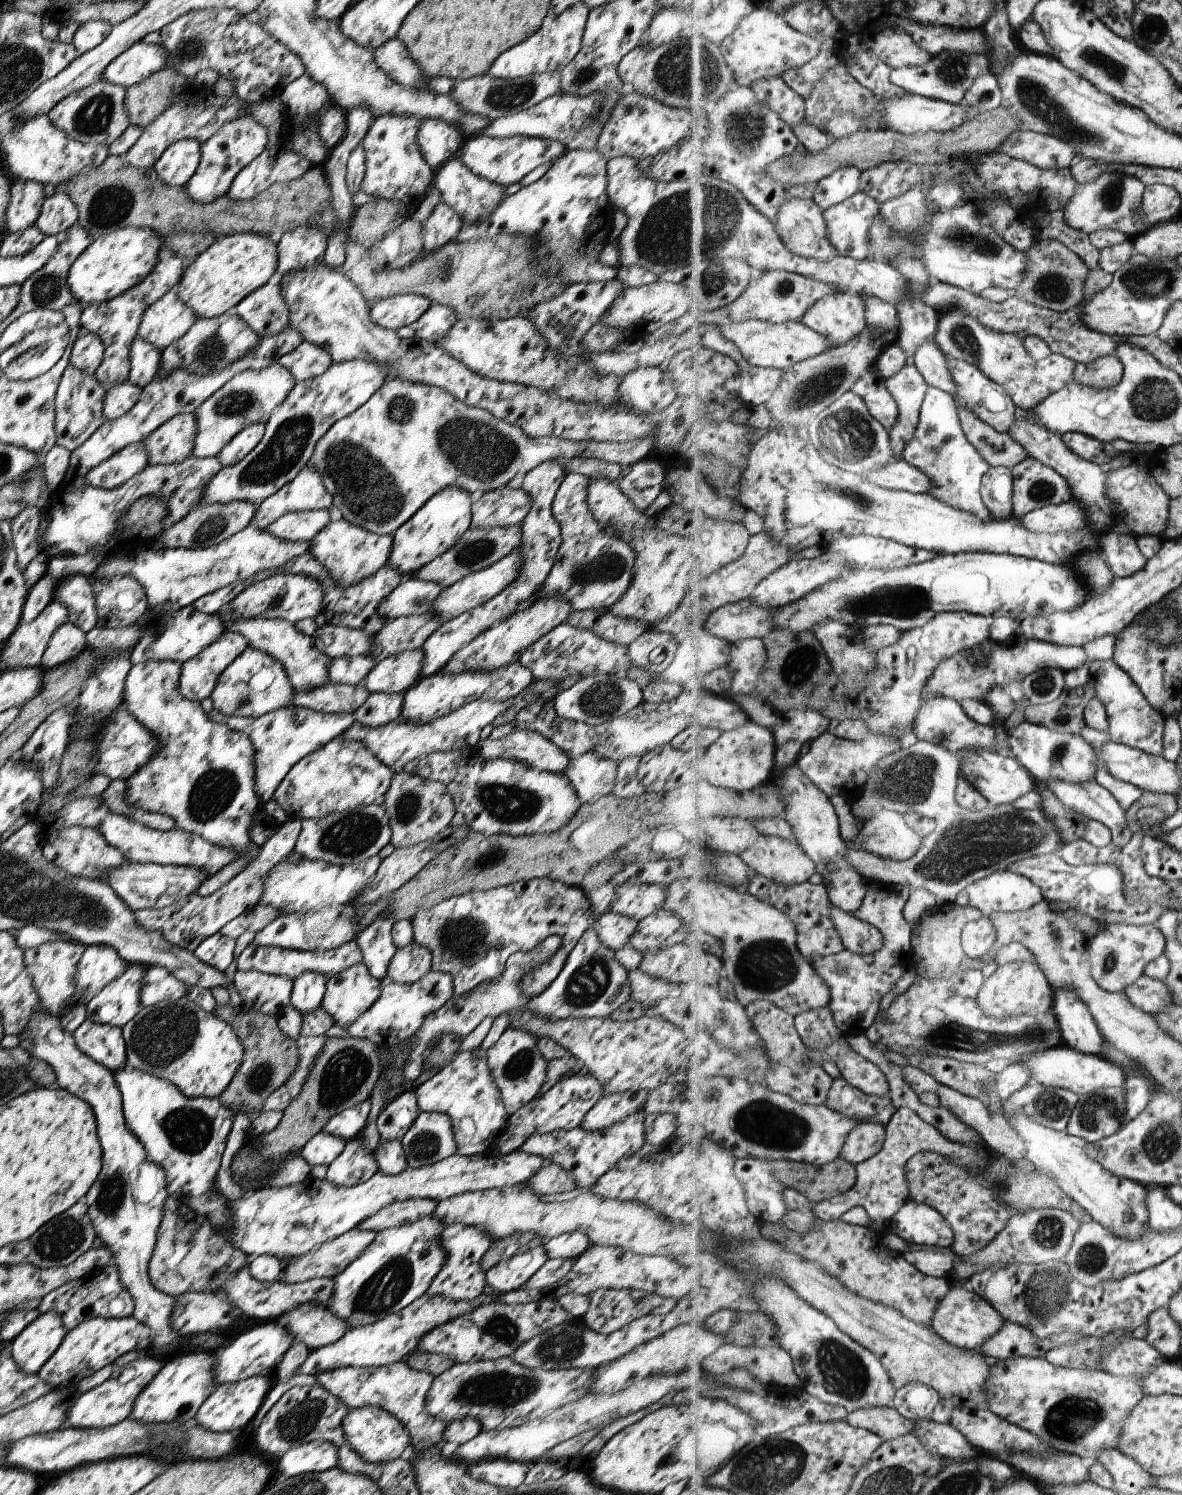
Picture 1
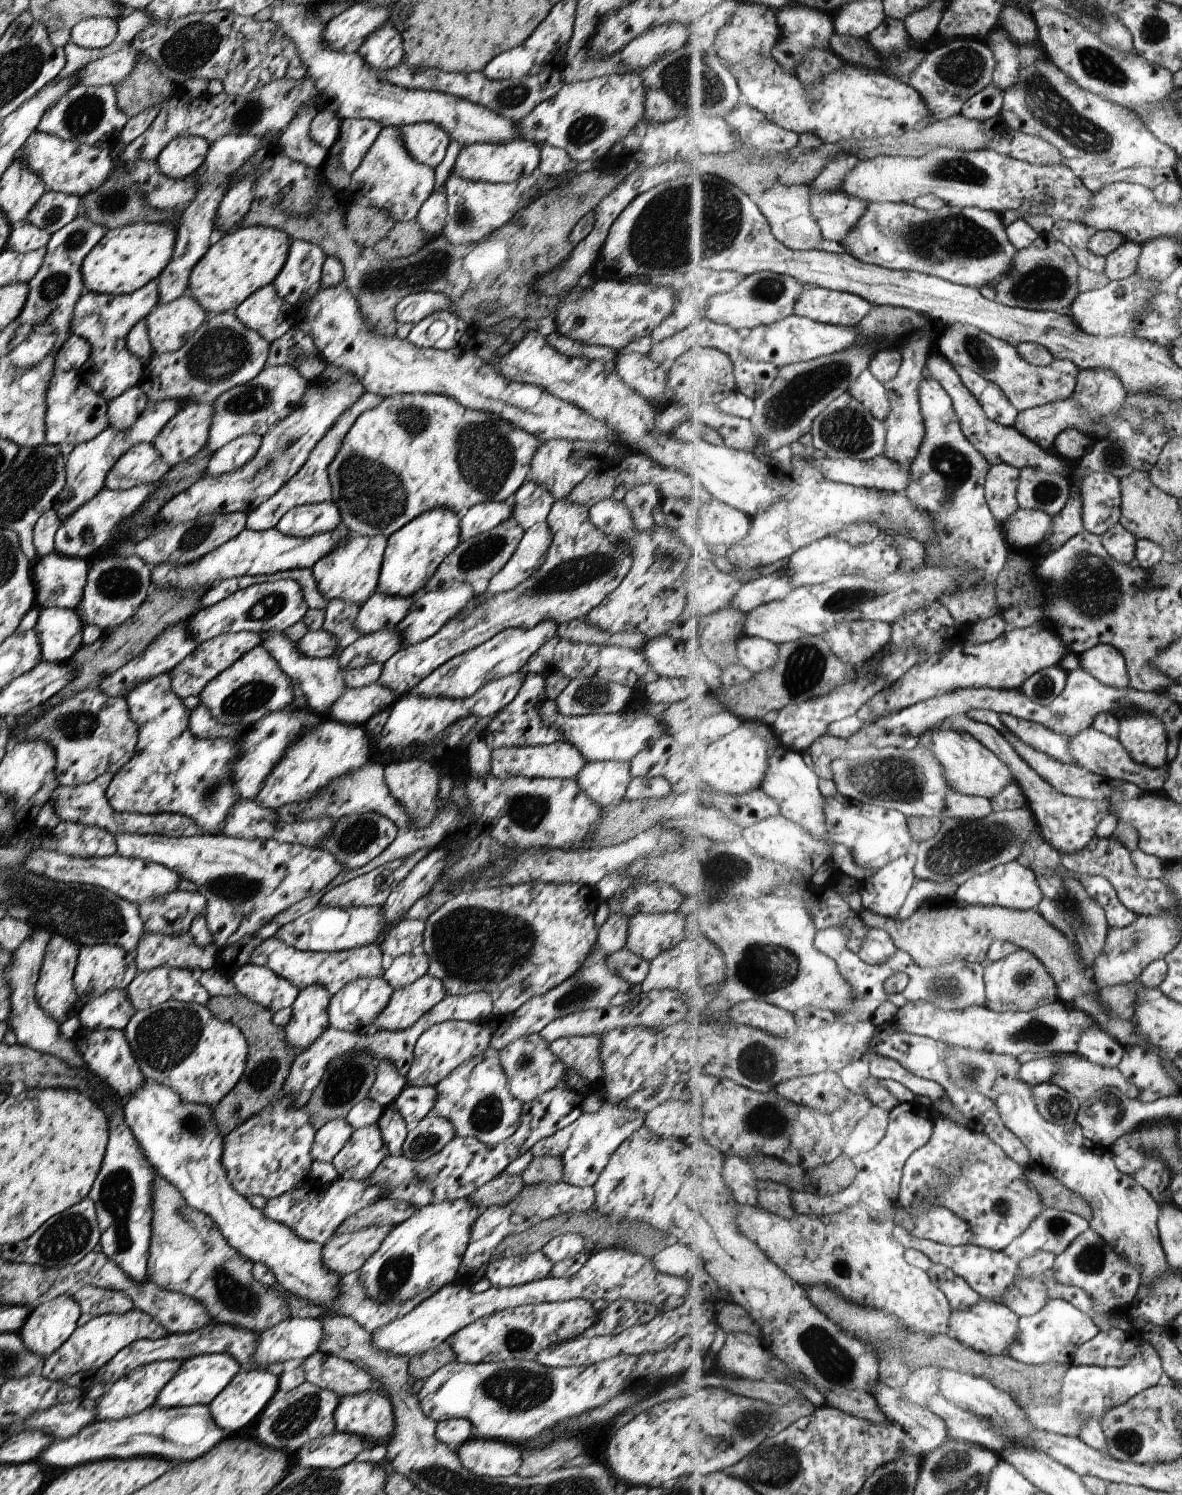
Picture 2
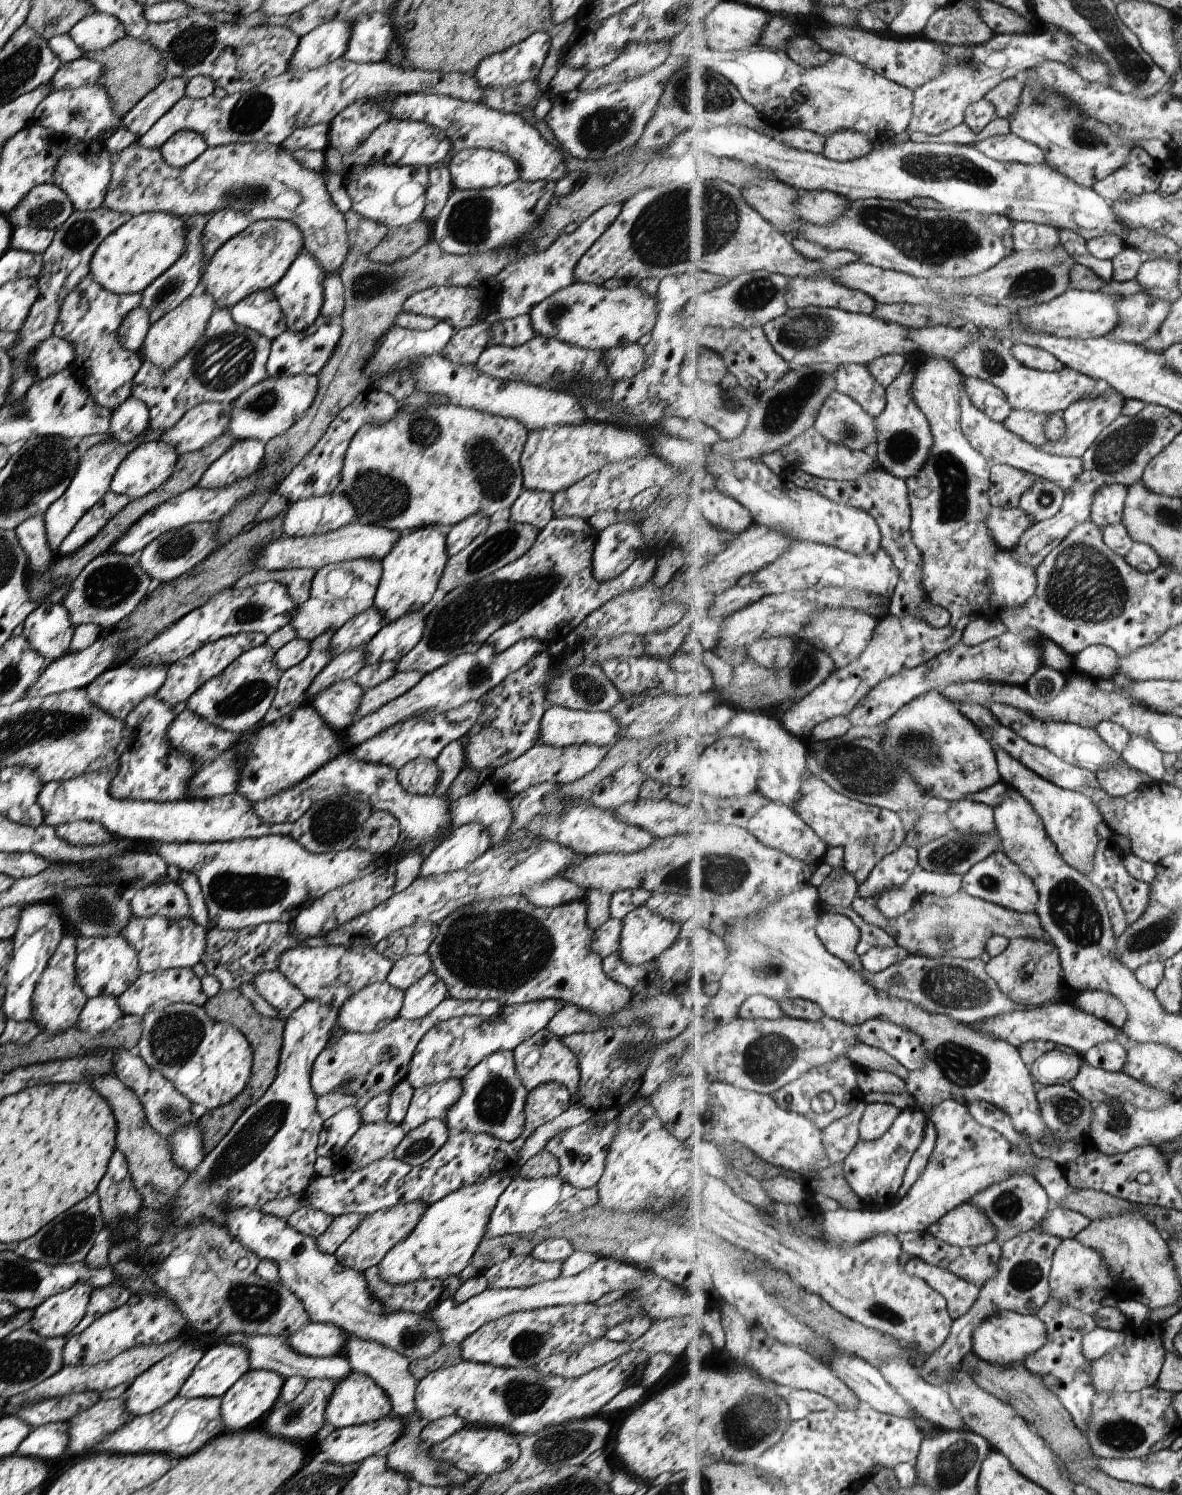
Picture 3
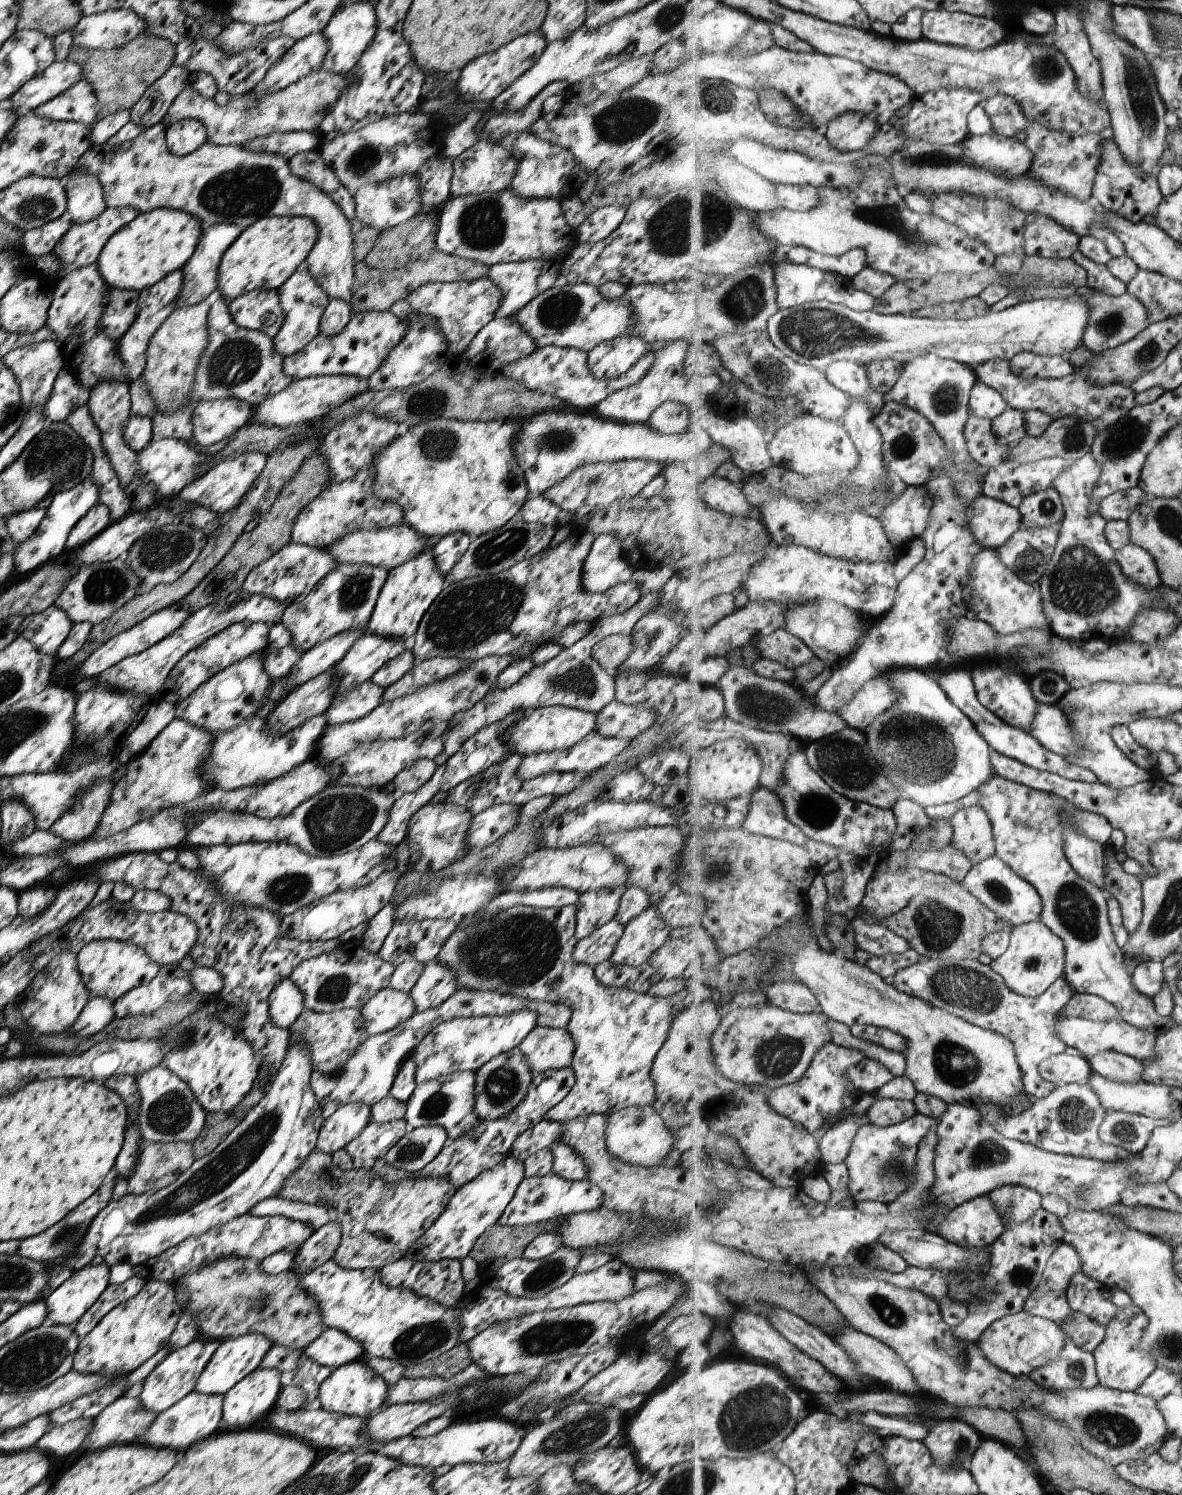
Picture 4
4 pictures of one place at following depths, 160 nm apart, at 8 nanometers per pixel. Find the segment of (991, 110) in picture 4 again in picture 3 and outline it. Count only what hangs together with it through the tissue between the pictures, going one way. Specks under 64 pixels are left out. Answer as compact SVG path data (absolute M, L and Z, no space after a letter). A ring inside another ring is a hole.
M1006 79L984 97L994 104L999 117L1009 120L1016 115L1020 107L1022 91L1019 80Z

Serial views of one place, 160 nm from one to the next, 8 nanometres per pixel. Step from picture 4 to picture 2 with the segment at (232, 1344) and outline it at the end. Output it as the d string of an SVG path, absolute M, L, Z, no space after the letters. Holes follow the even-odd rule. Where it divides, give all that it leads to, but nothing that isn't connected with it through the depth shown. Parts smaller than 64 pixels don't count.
M227 1353L195 1355L181 1363L177 1372L159 1391L153 1405L160 1407L186 1407L208 1405L240 1370L239 1363Z

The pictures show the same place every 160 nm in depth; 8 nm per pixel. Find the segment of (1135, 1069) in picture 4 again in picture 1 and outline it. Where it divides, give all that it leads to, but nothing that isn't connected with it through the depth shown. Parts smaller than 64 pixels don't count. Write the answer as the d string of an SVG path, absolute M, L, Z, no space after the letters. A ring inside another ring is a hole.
M1056 988L1052 1012L1058 1018L1064 1044L1079 1052L1105 1058L1111 1045L1077 993Z

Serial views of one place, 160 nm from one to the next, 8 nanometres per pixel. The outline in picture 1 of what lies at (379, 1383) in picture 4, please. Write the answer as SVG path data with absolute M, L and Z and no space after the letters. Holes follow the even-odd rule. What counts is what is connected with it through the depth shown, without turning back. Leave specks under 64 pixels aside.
M363 1405L359 1408L348 1409L341 1419L341 1430L351 1450L368 1463L382 1463L396 1459L410 1444L404 1426L381 1407Z

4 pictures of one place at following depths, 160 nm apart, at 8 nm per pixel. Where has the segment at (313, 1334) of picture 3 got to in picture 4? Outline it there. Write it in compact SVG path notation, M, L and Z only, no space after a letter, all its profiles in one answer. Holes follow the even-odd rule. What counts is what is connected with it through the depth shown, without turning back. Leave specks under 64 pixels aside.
M336 1329L323 1330L313 1342L309 1342L302 1353L323 1367L338 1368L343 1364L362 1359L363 1348L355 1341Z

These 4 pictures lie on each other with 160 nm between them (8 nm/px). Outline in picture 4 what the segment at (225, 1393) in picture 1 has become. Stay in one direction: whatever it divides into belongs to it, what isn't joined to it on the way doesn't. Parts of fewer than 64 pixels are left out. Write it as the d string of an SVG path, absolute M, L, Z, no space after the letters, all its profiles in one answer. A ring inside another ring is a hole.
M257 1368L241 1378L222 1396L222 1426L230 1430L247 1429L274 1409L282 1387L280 1373Z

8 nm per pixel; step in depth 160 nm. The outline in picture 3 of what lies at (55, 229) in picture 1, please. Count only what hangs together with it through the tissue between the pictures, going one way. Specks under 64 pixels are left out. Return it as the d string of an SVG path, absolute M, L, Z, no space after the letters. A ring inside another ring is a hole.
M43 183L31 187L22 196L22 202L5 217L13 229L33 227L55 230L72 212L72 204L63 191L53 183Z

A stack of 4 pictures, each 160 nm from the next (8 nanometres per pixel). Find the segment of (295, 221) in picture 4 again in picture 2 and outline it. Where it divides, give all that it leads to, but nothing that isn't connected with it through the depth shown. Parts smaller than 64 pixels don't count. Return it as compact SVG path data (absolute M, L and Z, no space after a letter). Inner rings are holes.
M263 225L239 227L225 233L218 241L210 245L207 252L191 269L188 276L187 294L191 295L206 313L233 312L234 308L251 293L262 286L267 286L277 276L286 261L290 242L291 240L282 230Z

